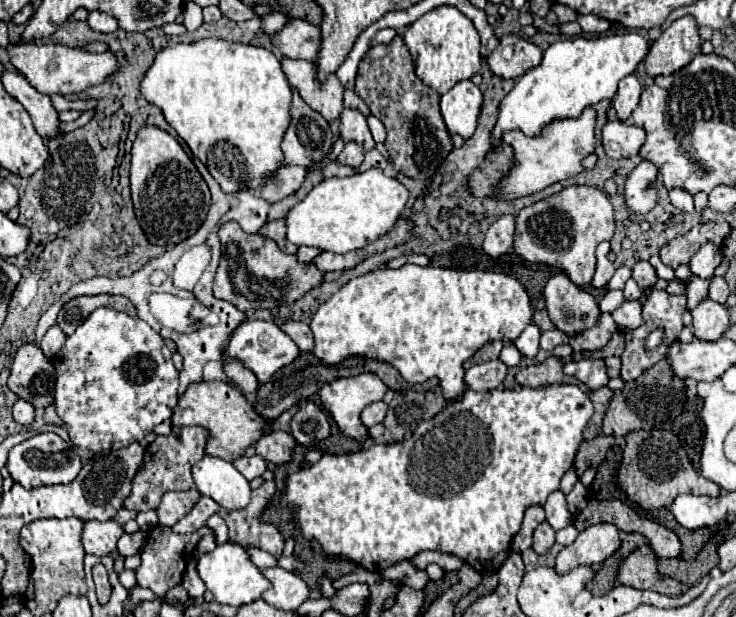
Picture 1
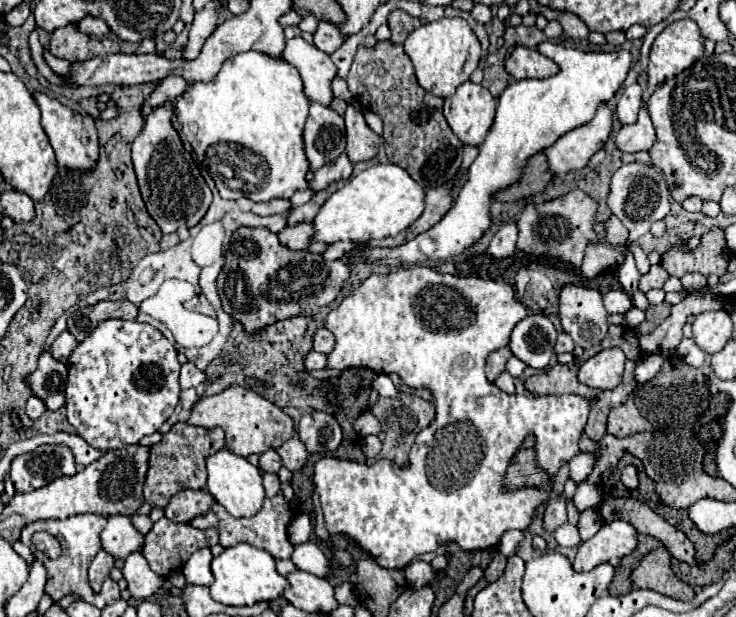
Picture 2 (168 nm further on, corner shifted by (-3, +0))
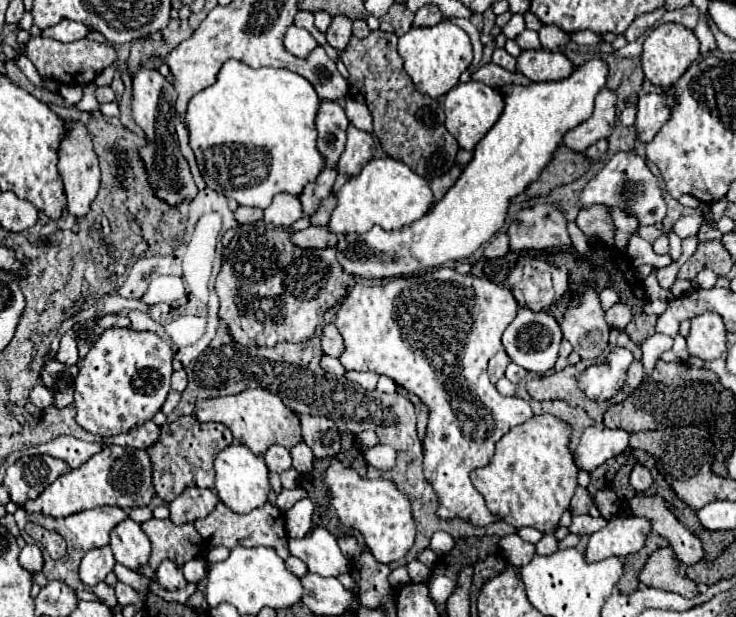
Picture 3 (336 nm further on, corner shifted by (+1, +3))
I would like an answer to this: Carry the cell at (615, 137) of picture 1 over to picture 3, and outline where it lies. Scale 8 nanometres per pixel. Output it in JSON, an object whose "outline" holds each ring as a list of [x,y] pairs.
{"outline":[[[670,93],[642,95],[638,99],[636,131],[644,143],[652,141],[654,135],[660,131],[660,127],[670,119],[674,105],[676,105],[676,99]]]}

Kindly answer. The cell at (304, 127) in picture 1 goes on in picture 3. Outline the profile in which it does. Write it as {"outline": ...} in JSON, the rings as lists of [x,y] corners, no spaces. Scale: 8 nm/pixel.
{"outline":[[[322,101],[316,117],[316,127],[318,127],[318,149],[326,157],[328,167],[336,167],[336,161],[344,151],[348,123],[350,121],[344,109],[336,101]]]}

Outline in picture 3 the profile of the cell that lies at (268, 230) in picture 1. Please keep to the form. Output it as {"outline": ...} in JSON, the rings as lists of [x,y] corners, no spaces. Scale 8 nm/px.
{"outline":[[[308,227],[304,231],[296,231],[292,233],[292,241],[294,245],[298,247],[304,247],[304,249],[324,249],[324,247],[330,247],[332,245],[332,235],[328,229],[322,229],[322,227]]]}

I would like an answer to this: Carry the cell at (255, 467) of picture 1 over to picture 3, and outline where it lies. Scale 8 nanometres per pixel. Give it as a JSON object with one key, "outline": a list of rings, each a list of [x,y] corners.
{"outline":[[[272,445],[266,453],[264,453],[264,459],[266,459],[266,465],[270,471],[274,473],[282,473],[286,469],[292,467],[292,459],[290,459],[290,451],[282,445]]]}

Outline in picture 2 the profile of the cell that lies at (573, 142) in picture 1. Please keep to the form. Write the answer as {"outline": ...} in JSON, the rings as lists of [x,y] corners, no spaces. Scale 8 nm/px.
{"outline":[[[600,104],[596,116],[588,124],[566,132],[550,148],[544,150],[550,174],[560,176],[572,170],[586,168],[588,160],[604,148],[610,130],[612,112],[606,108],[606,104]]]}

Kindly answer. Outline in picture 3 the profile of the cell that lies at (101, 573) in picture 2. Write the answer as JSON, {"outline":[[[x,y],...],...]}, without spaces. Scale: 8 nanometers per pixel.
{"outline":[[[100,547],[100,549],[92,549],[90,553],[86,553],[82,557],[80,563],[80,579],[84,585],[98,585],[100,581],[104,581],[104,577],[112,571],[114,567],[114,555],[110,547]]]}

